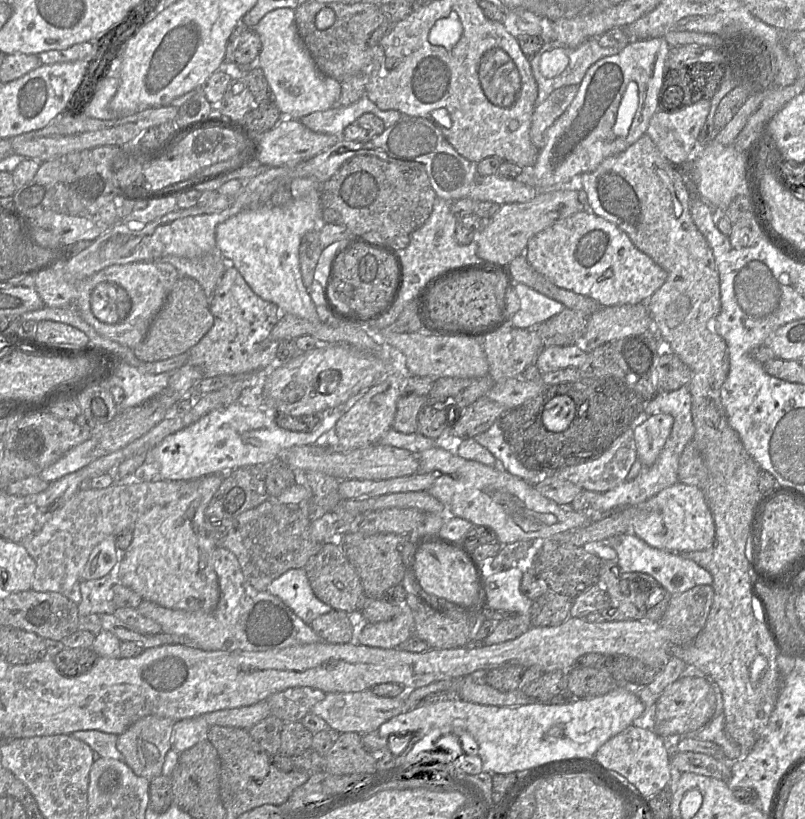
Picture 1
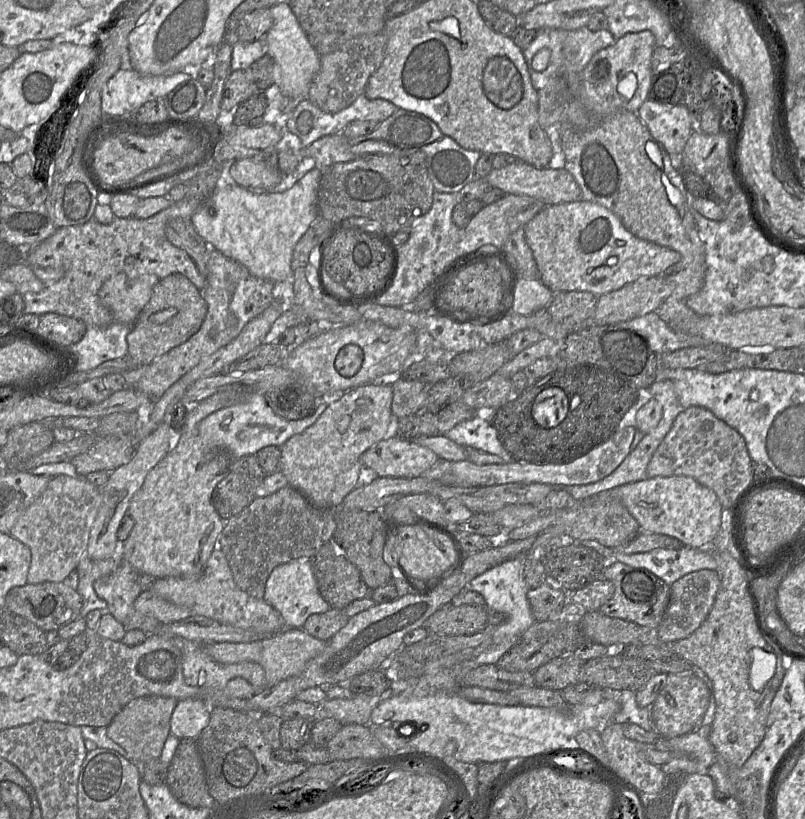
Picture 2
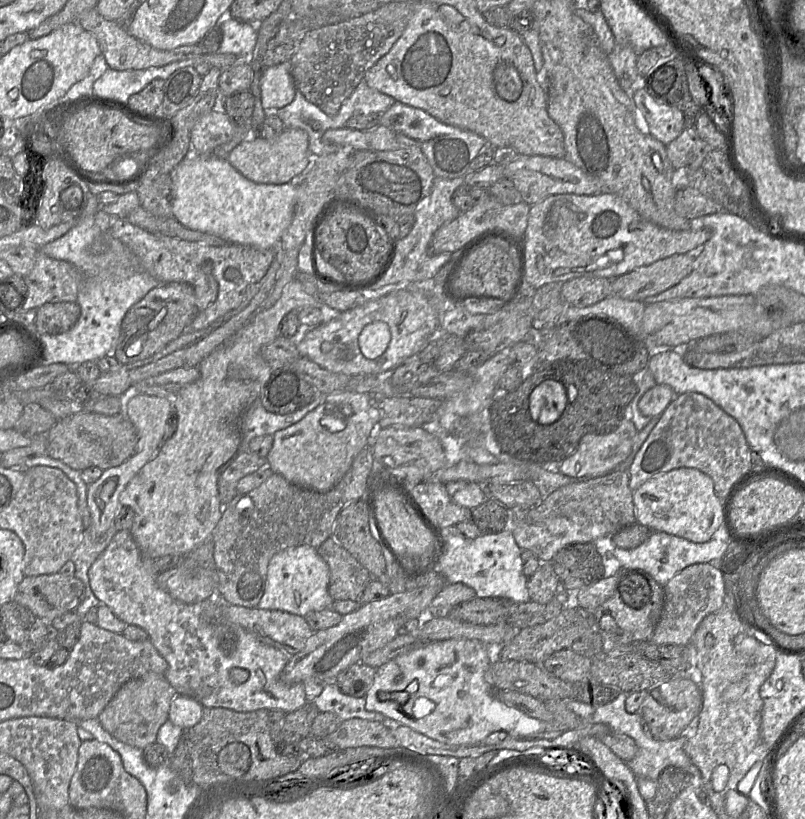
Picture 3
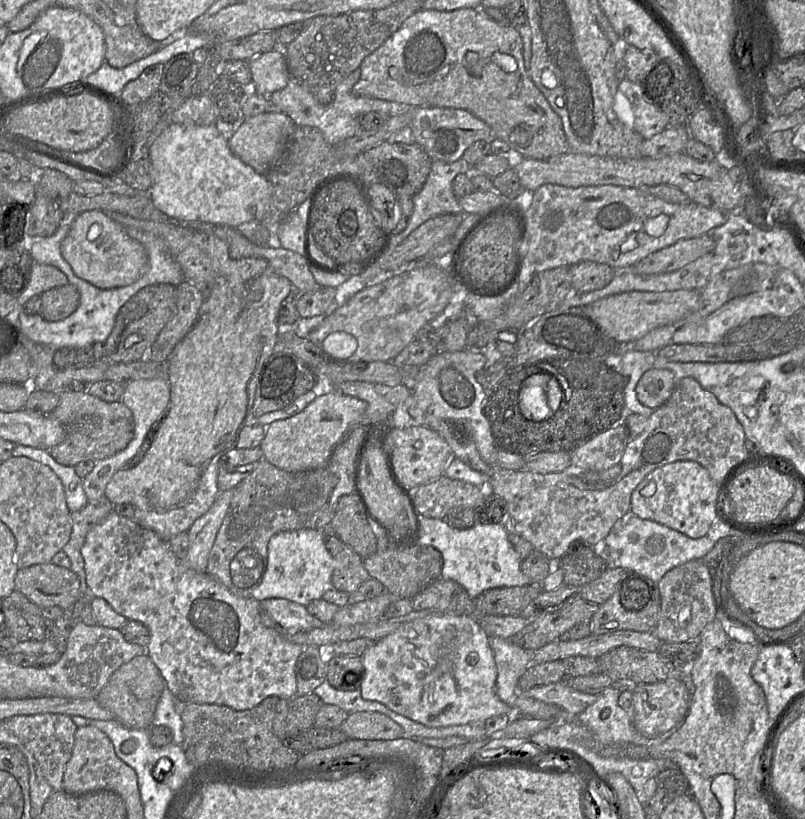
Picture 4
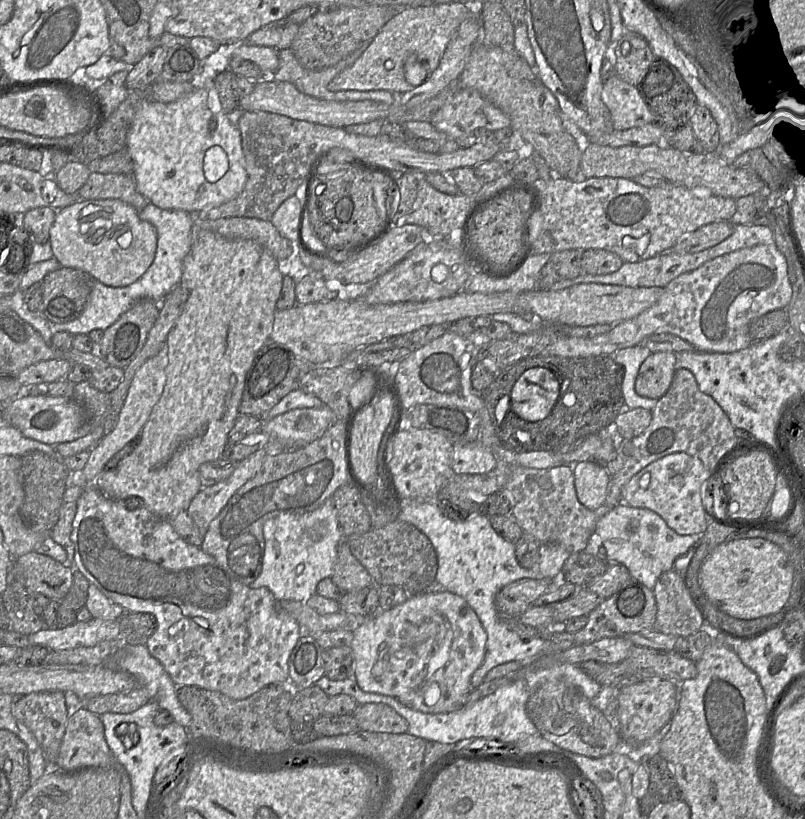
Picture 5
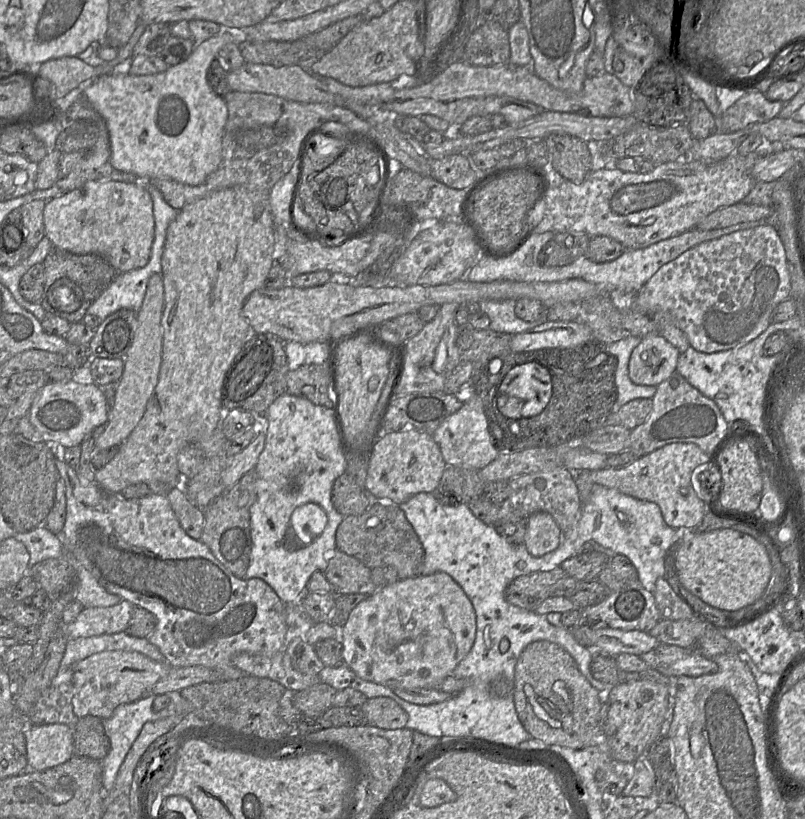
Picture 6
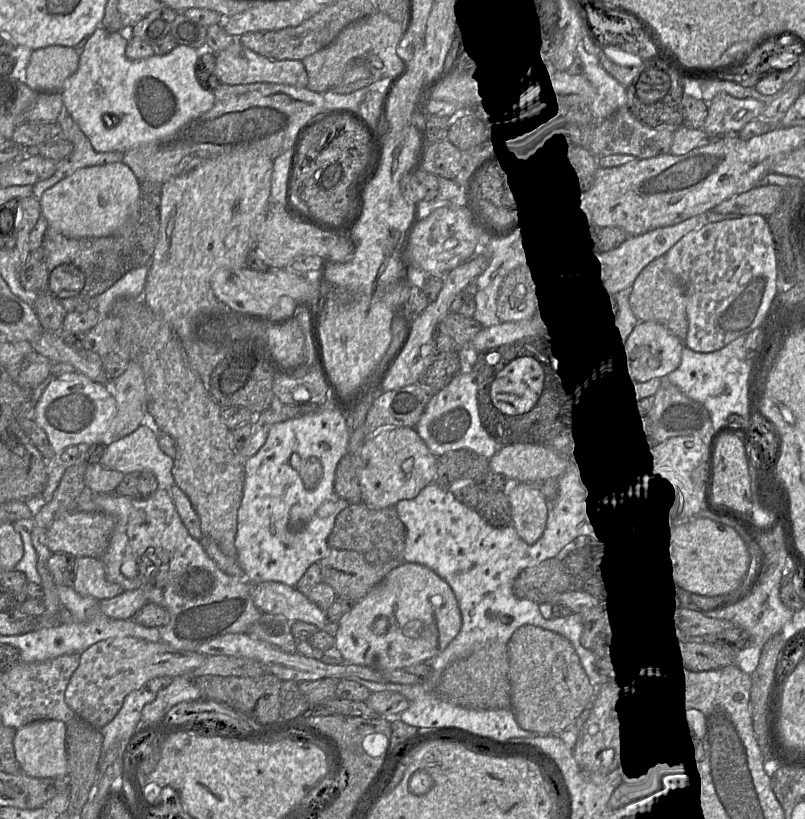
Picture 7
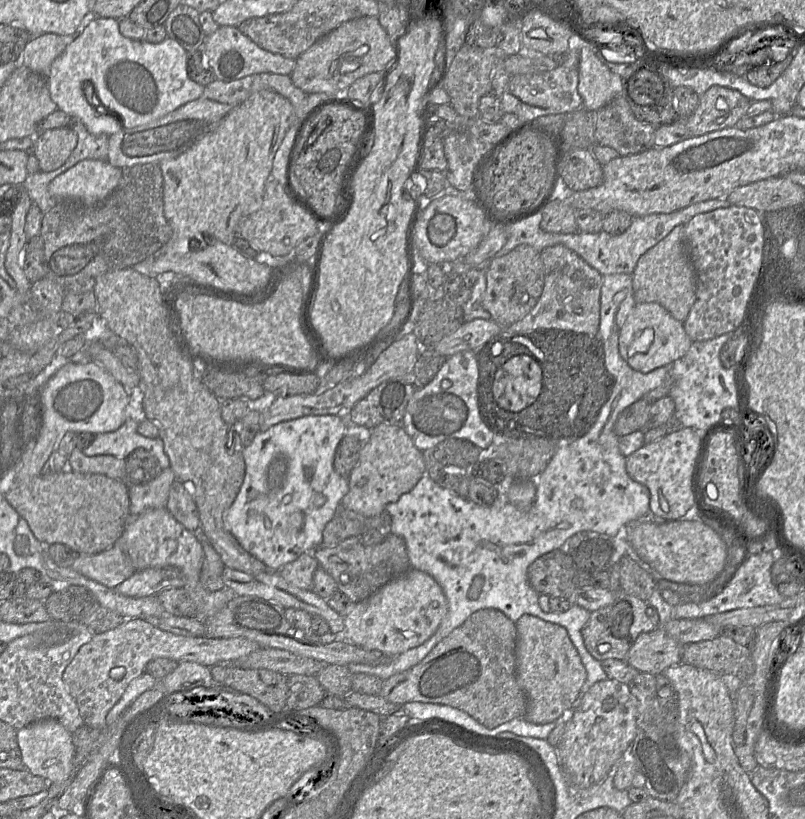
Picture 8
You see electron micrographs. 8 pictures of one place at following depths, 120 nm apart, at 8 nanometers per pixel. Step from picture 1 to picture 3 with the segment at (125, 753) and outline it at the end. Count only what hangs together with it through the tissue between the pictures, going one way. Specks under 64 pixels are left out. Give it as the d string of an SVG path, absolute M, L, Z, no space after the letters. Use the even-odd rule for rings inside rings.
M148 672L126 682L100 713L98 720L119 741L144 750L156 742L160 727L169 719L171 701L177 695L164 674Z

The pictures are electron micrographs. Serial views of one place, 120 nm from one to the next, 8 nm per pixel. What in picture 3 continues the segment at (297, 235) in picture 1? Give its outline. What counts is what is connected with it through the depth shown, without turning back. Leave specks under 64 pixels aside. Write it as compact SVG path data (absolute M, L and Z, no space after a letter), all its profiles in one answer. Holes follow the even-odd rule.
M187 155L170 173L173 217L192 230L212 234L228 244L274 249L290 226L298 183L258 184L246 179L226 158Z

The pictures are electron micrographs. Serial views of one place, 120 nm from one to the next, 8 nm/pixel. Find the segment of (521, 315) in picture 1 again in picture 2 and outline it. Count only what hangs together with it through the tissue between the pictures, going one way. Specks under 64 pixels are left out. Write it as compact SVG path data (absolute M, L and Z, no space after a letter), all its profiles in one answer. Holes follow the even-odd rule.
M519 278L515 287L513 311L516 314L529 316L544 310L553 296L539 279Z

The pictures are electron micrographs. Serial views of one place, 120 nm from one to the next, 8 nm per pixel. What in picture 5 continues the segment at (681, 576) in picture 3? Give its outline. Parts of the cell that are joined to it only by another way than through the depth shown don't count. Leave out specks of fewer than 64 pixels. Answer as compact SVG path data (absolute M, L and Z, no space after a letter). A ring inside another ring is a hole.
M674 569L661 574L652 591L657 604L654 630L688 637L703 629L703 612L698 609L684 580Z

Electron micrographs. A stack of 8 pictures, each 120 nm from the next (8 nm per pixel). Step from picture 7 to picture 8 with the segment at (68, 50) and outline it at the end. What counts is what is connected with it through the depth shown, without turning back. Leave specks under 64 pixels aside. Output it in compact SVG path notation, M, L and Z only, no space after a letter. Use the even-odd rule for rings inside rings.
M53 33L31 37L22 53L22 66L44 76L46 79L53 61L64 52L74 38L75 34L60 36Z

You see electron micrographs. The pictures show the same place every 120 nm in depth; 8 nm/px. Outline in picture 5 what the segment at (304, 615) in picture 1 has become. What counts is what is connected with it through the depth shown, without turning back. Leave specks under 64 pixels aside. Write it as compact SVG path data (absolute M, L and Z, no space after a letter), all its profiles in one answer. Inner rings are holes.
M328 499L318 509L305 514L282 514L271 518L264 523L264 552L262 558L261 572L257 579L250 584L251 588L268 588L278 601L300 601L306 602L316 593L317 584L324 578L331 578L333 569L337 561L337 549L343 540L340 530L337 511L333 500ZM315 523L325 524L325 536L318 542L309 538L307 530Z

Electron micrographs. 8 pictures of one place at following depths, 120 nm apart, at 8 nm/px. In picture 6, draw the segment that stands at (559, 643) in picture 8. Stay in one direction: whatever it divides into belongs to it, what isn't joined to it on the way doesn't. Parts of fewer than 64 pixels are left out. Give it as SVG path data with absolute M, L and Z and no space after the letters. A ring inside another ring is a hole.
M547 641L529 645L518 660L513 682L517 715L531 738L546 745L574 749L604 746L600 692L580 672L572 656L560 646Z

